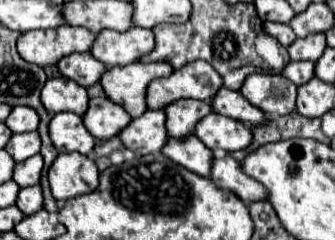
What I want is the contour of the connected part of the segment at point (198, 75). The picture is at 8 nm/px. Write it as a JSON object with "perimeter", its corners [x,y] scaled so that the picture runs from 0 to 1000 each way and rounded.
{"perimeter":[[[573,254],[496,329],[454,338],[442,363],[442,454],[496,454],[531,413],[633,421],[663,363],[663,321],[609,254]]]}

